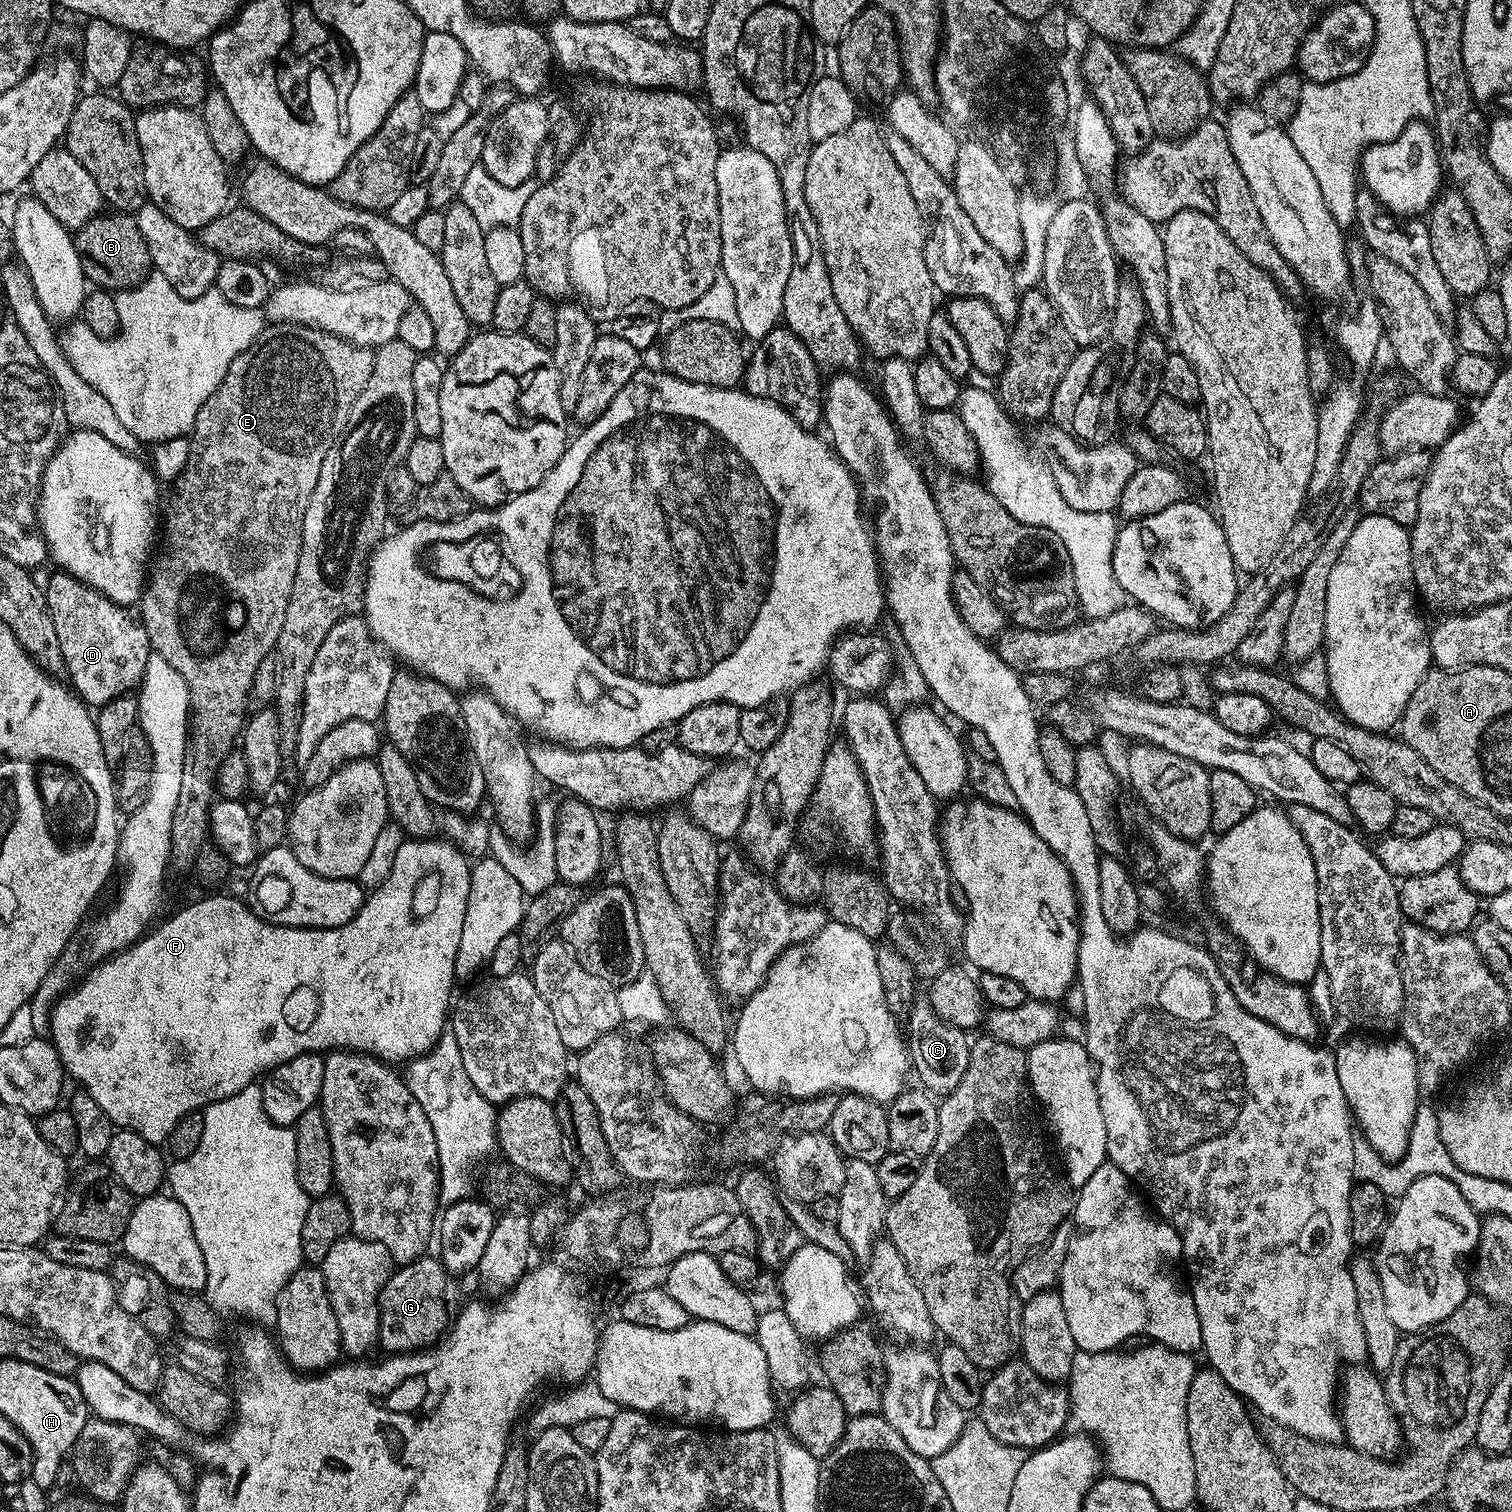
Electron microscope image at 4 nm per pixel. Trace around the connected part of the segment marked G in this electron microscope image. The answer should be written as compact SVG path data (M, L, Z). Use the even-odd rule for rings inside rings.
M425 1254L419 1260L412 1260L409 1264L401 1264L393 1271L380 1291L380 1339L379 1347L392 1354L402 1352L418 1352L422 1348L430 1348L447 1333L450 1327L448 1304L444 1299L448 1296L449 1273L439 1259Z

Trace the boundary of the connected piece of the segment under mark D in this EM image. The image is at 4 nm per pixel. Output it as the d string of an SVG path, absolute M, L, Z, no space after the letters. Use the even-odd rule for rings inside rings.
M56 570L53 573L48 584L43 585L44 597L48 603L50 618L54 618L54 631L58 633L64 672L72 679L70 684L76 695L89 706L99 706L139 689L140 681L144 679L148 657L153 655L143 624L133 613L132 616L128 613L131 611L125 605L115 604L86 582L74 578L63 570Z

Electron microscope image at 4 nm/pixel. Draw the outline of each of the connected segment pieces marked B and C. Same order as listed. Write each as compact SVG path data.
M115 210L107 214L96 216L75 229L74 239L85 281L97 289L115 294L138 286L153 267L150 250L146 250L146 238L142 238L142 230L138 230L135 215Z
M920 998L913 1003L909 1012L906 1013L908 1020L908 1028L906 1024L906 1043L908 1045L908 1054L910 1057L911 1067L916 1068L916 1076L921 1085L933 1097L943 1098L954 1090L954 1086L958 1086L958 1082L962 1082L962 1074L966 1074L966 1066L970 1062L970 1036L965 1029L955 1028L946 1022L942 1022L942 1018L938 1018L938 1014L934 1014L932 1005L927 999Z

